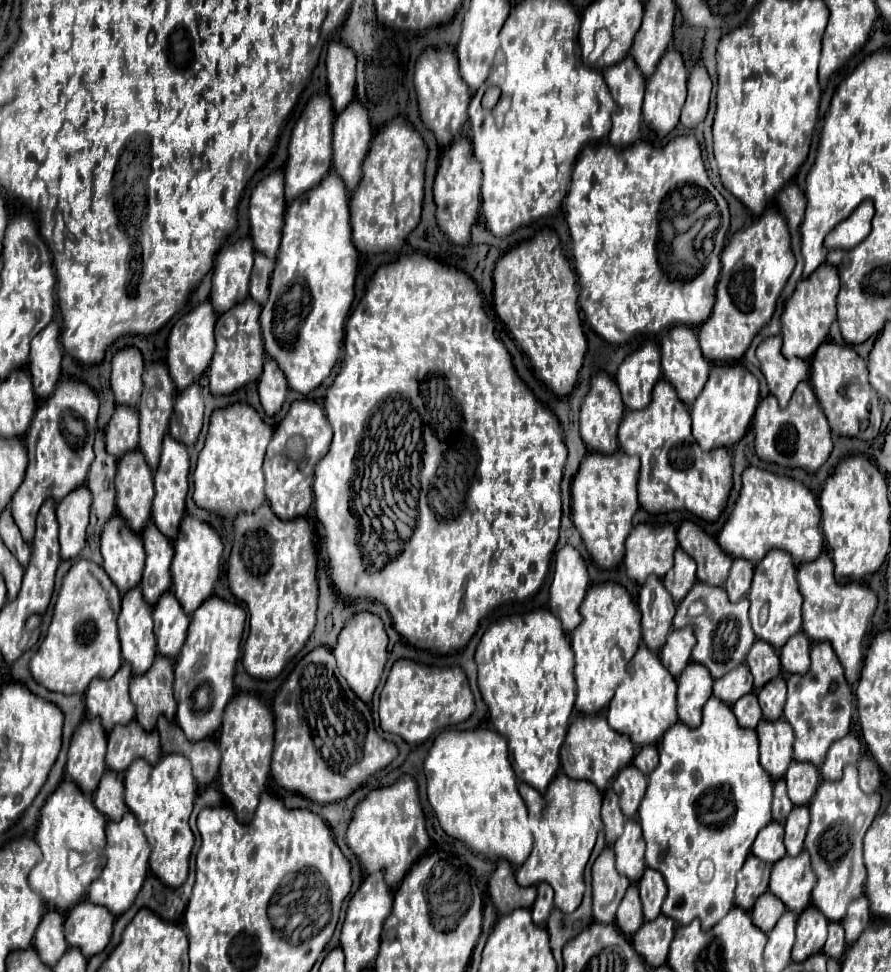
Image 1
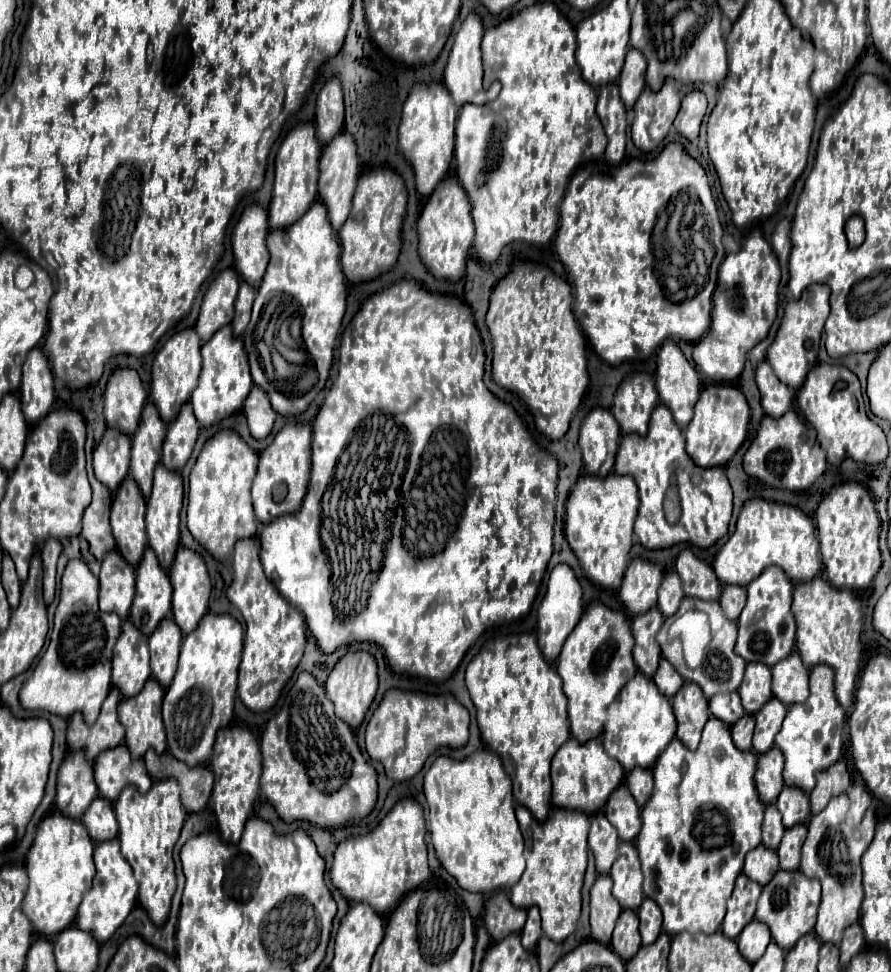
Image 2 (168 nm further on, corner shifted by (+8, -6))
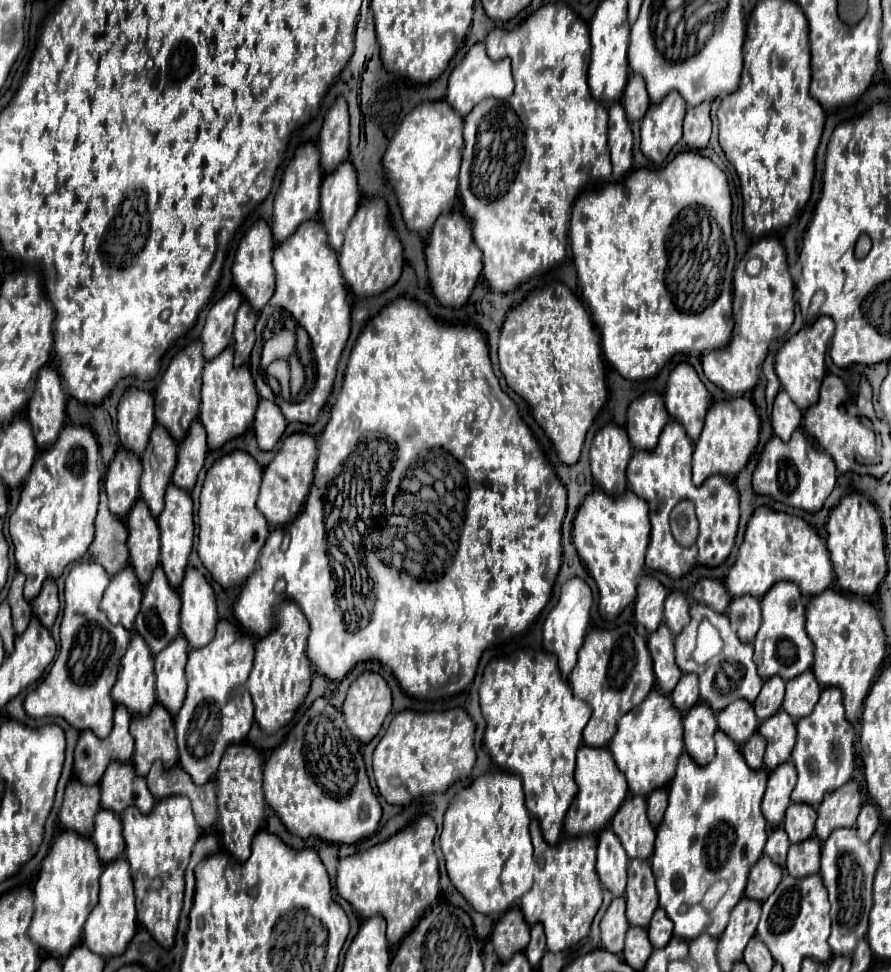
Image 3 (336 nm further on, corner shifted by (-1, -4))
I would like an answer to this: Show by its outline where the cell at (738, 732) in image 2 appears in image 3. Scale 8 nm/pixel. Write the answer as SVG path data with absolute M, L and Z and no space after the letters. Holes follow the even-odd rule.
M755 732L743 746L741 746L741 750L743 750L743 756L745 756L745 760L747 760L747 764L751 766L751 768L761 768L763 766L763 752L765 752L765 742L763 742L763 736L759 734L759 732Z

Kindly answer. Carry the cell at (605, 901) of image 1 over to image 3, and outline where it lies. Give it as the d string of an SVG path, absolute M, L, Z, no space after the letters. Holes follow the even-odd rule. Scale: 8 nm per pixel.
M617 896L601 918L601 946L613 954L621 954L627 930L629 920L625 916L625 898Z

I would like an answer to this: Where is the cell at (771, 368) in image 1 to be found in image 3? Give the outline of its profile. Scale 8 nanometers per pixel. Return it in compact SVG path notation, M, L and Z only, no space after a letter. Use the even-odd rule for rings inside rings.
M779 388L775 402L773 402L773 412L771 412L775 434L787 442L793 430L801 426L801 418L803 418L801 408L789 398L789 394L783 388Z

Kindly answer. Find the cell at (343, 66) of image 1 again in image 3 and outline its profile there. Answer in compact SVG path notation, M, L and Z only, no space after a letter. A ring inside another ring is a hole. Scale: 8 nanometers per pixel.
M337 96L333 106L329 108L321 134L319 134L319 150L321 150L321 164L325 172L333 172L339 162L347 158L349 150L349 114L347 114L347 100Z

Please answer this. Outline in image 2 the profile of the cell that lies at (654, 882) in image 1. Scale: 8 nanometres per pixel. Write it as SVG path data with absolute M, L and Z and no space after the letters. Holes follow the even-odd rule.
M646 898L642 902L642 908L638 910L640 918L640 934L642 934L642 944L648 946L656 942L656 938L662 934L662 912L654 900Z

